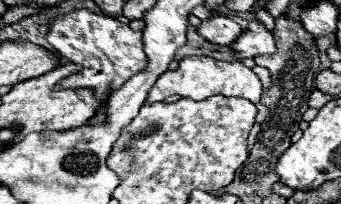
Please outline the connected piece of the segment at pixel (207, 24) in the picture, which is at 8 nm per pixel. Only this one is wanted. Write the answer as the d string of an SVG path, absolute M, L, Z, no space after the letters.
M211 16L209 20L201 22L201 26L197 28L197 32L205 40L209 40L213 44L229 46L229 44L233 44L239 38L239 34L243 32L243 28L235 20L231 20L229 16Z

